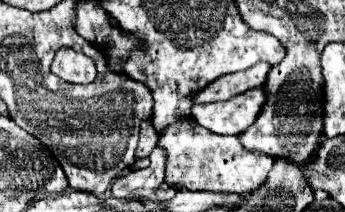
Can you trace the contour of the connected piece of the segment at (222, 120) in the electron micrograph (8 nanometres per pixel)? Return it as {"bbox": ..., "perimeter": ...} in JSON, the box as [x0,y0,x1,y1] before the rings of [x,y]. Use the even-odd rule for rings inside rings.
{"bbox":[191,87,267,135],"perimeter":[[[255,87],[229,101],[195,105],[191,113],[197,123],[209,131],[215,131],[219,135],[239,135],[239,131],[245,131],[255,121],[255,115],[259,115],[259,111],[263,109],[265,99],[267,89]]]}

